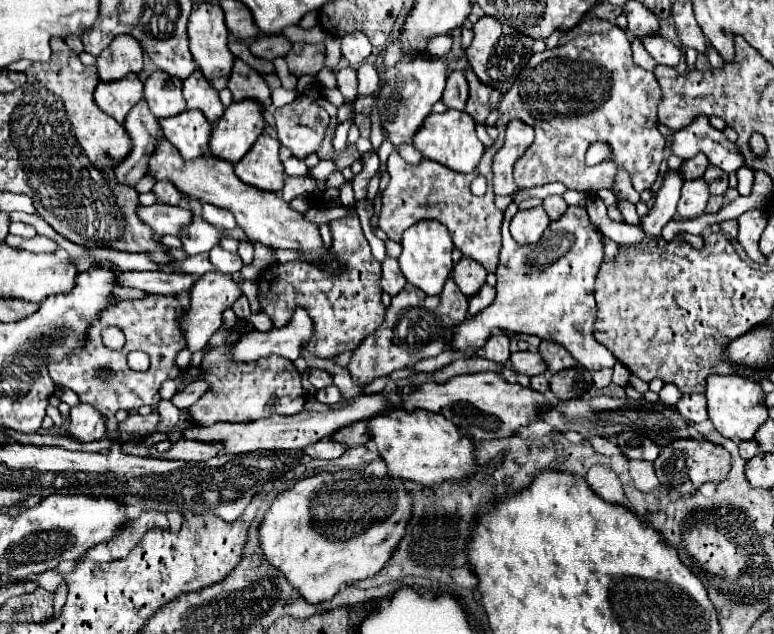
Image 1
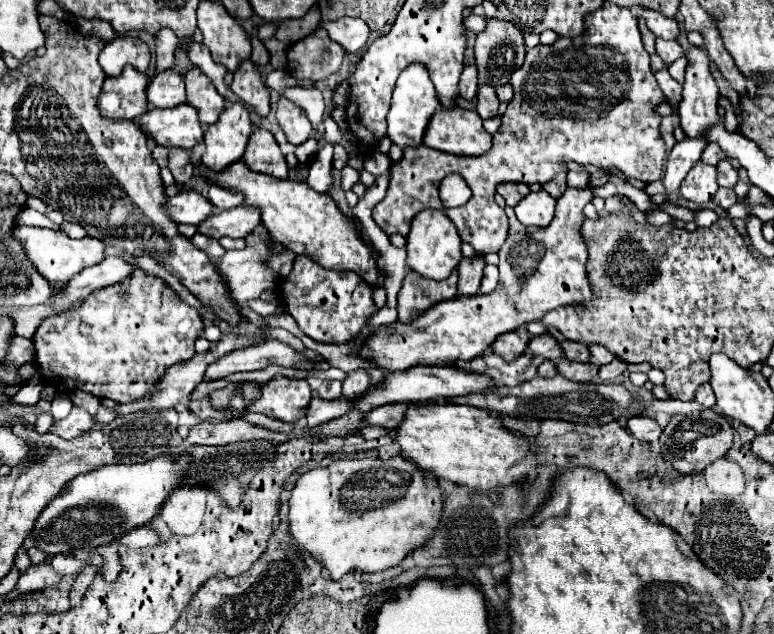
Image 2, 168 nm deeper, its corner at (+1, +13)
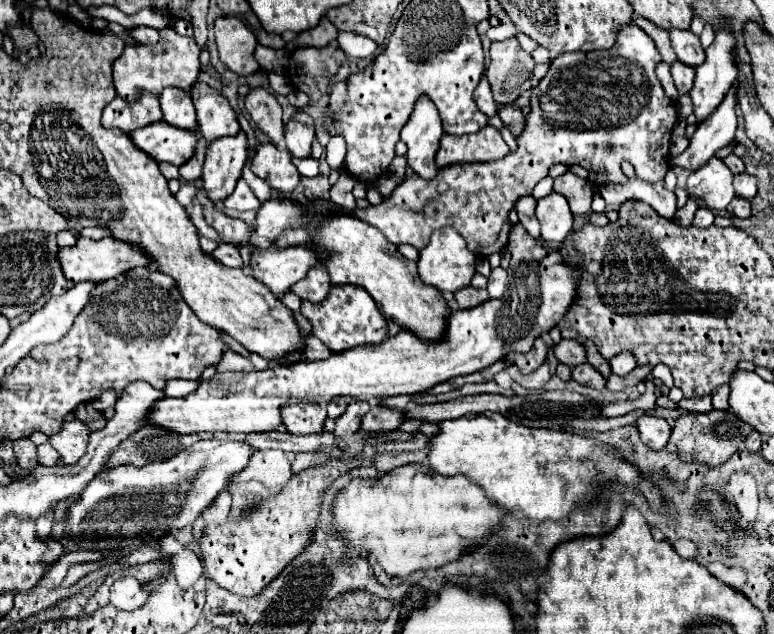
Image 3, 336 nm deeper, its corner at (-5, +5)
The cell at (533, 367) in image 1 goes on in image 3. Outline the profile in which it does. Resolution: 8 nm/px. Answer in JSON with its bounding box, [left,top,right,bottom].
[554,340,586,366]

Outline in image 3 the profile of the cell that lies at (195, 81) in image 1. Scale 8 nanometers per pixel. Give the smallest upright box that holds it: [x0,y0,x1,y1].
[192,82,240,142]

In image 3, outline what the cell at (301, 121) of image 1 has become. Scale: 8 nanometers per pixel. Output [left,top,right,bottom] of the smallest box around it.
[286,112,314,158]

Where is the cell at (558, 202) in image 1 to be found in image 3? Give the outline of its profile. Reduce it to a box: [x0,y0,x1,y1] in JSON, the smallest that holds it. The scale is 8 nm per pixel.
[554,172,592,214]

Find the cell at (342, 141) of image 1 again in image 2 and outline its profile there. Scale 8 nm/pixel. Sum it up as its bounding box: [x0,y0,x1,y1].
[306,144,334,192]

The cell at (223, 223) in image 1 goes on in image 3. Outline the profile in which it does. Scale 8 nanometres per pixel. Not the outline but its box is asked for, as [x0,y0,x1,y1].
[224,178,260,212]

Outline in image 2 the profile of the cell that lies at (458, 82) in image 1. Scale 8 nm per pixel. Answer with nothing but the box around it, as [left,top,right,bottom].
[458,64,478,100]

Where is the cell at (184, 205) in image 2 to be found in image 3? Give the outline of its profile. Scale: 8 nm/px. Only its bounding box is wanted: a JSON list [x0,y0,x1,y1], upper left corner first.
[204,200,254,248]

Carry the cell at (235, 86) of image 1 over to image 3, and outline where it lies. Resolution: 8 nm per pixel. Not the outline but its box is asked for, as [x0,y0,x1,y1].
[246,88,284,144]

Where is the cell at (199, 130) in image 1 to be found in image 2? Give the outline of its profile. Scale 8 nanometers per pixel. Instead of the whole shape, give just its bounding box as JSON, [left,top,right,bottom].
[140,104,204,150]

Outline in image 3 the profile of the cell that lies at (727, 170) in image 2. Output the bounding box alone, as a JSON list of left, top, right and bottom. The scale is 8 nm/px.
[734,172,758,200]

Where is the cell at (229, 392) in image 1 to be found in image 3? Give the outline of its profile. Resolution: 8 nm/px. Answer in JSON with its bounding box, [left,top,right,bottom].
[282,404,328,436]

